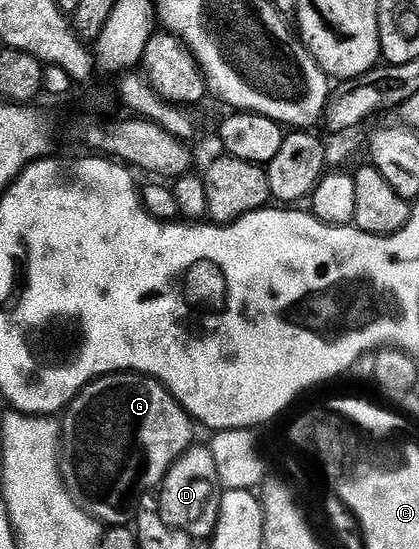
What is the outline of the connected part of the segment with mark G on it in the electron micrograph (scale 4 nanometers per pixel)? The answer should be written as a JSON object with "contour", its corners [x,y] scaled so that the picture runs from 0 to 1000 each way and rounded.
{"contour":[[[284,678],[224,692],[196,707],[148,761],[141,858],[150,874],[167,874],[169,865],[177,869],[184,885],[169,893],[177,916],[263,960],[303,958],[317,947],[317,931],[339,902],[370,893],[406,849],[465,805],[465,765],[425,734],[422,723],[377,690],[317,678]]]}

